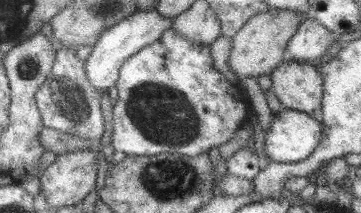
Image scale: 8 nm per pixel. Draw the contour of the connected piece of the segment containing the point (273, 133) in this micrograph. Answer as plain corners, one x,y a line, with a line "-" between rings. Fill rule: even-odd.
282,108
264,132
264,149
269,161
299,163
320,141
322,125
302,111

